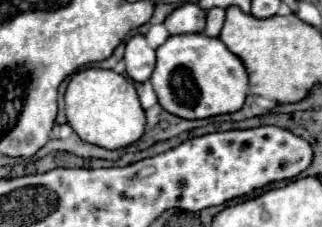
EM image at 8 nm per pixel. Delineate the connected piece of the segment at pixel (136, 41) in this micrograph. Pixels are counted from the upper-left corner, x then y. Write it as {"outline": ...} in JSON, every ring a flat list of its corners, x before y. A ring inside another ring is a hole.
{"outline":[[136,34,126,42,126,52,124,52,124,62,126,62,126,74,134,82,146,82,156,64,156,54,154,50,146,44,146,38]]}

